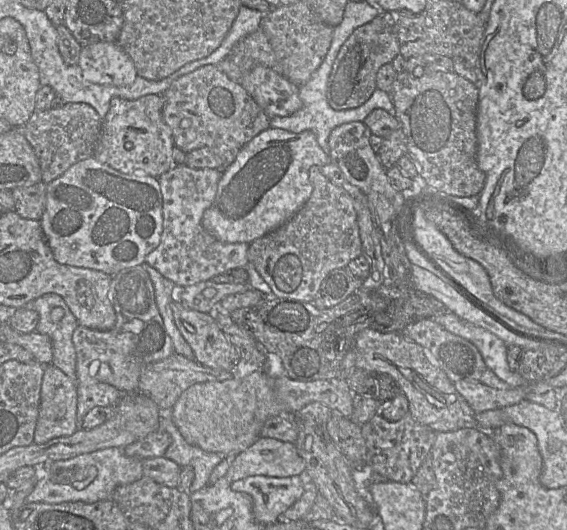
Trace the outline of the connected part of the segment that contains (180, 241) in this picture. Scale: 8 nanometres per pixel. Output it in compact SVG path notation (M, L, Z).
M176 165L158 177L163 199L163 228L160 244L146 256L145 262L158 270L177 288L212 280L214 276L248 263L247 243L223 243L202 226L202 217L216 196L222 170L193 169Z

